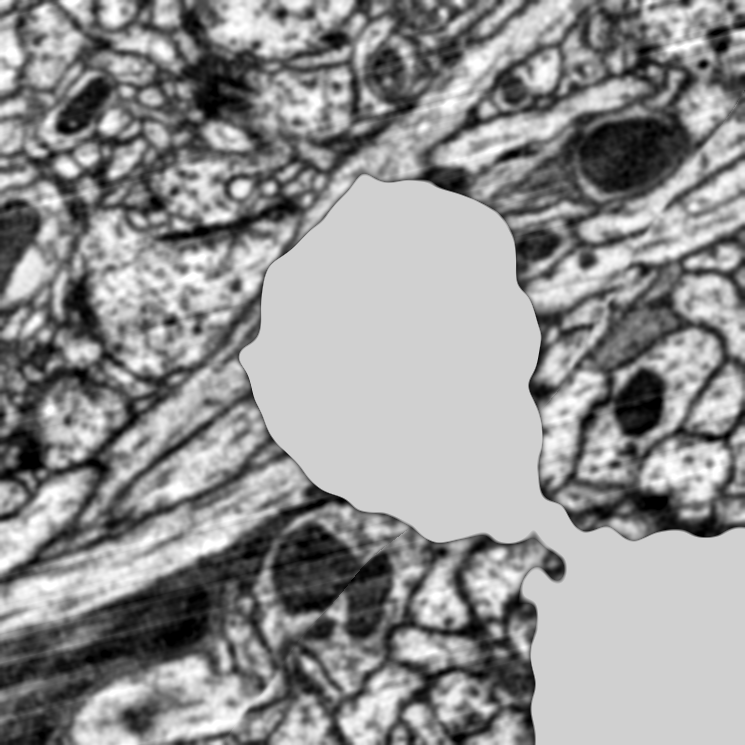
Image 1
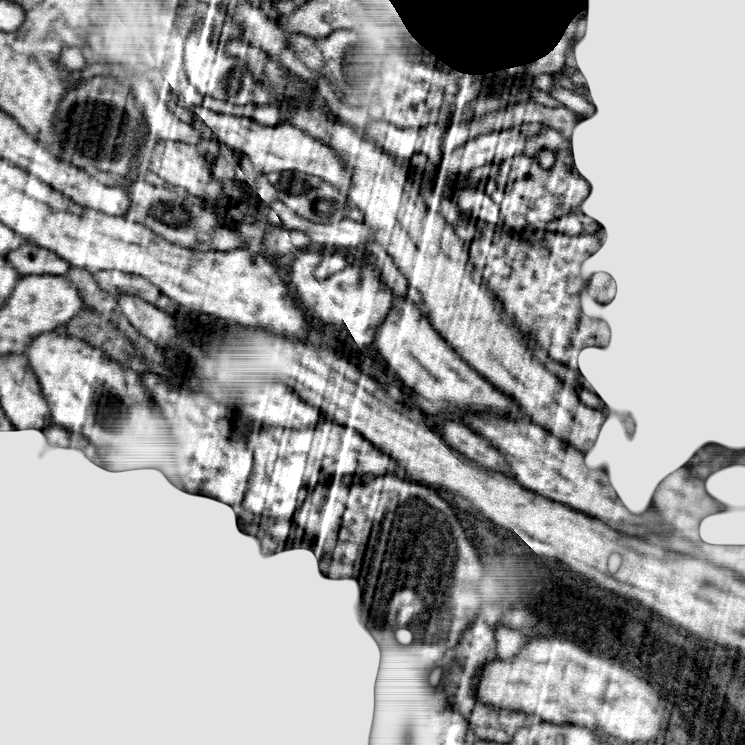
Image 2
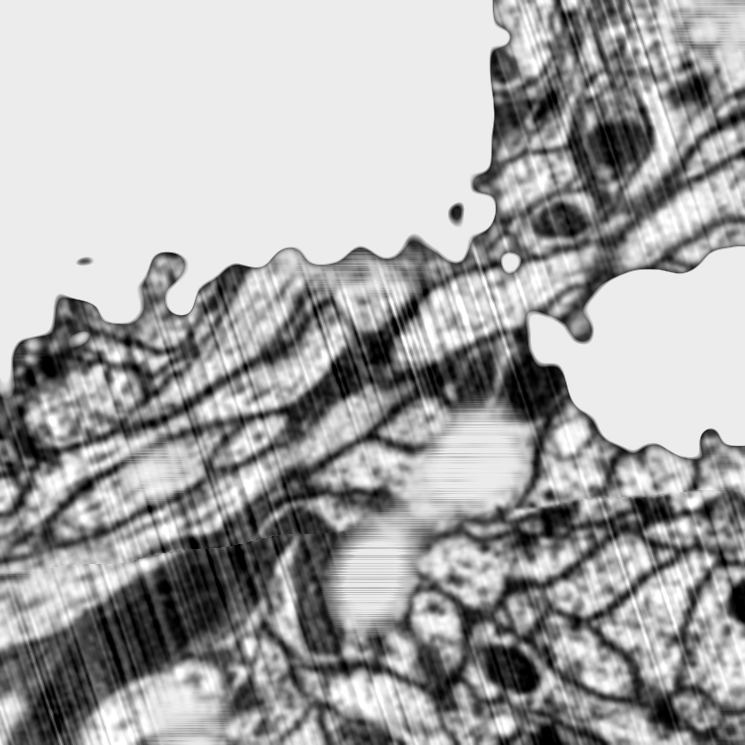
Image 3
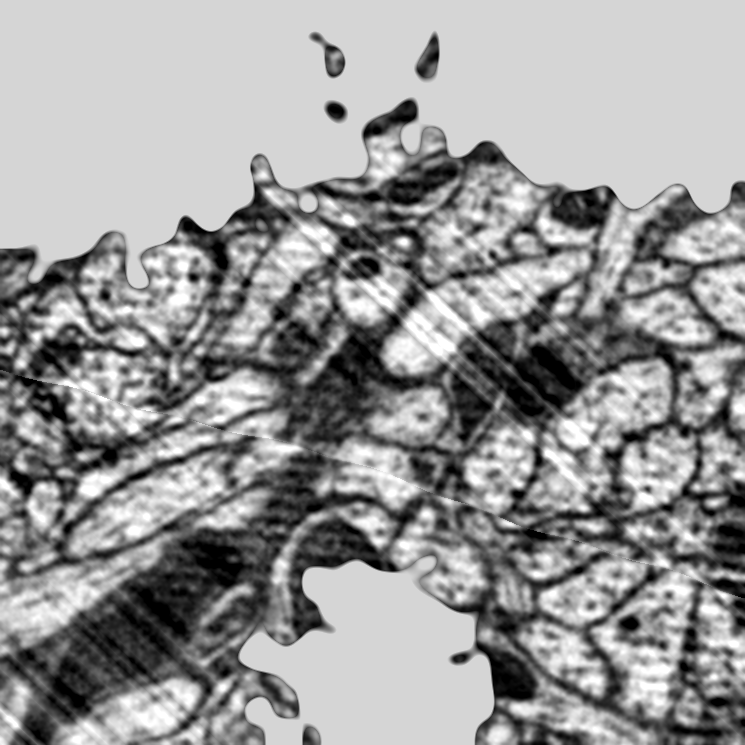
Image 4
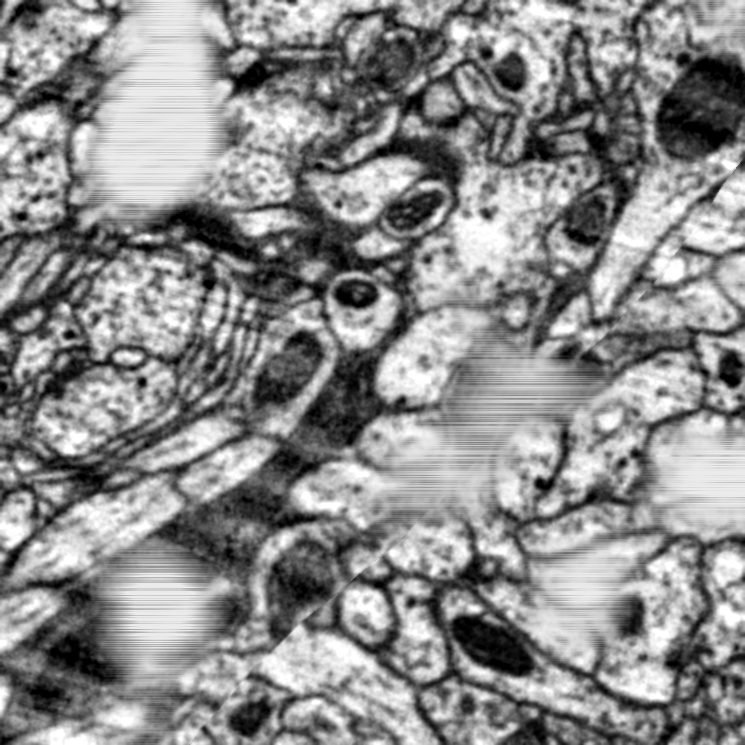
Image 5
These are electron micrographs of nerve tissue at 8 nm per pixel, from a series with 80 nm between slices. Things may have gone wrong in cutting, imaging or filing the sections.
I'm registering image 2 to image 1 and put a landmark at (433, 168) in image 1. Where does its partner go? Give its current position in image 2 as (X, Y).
(311, 168)

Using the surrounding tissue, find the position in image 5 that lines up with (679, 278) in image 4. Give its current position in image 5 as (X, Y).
(710, 265)

